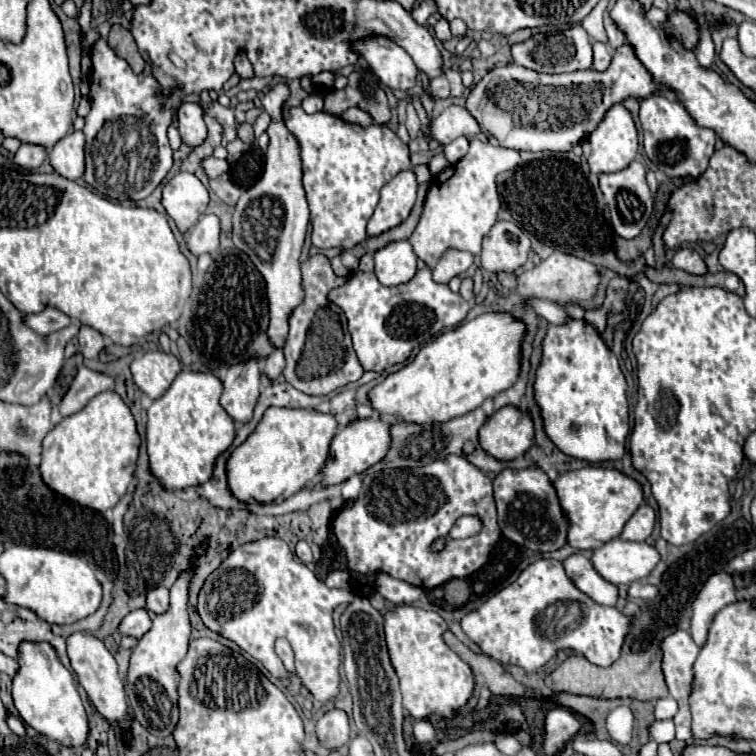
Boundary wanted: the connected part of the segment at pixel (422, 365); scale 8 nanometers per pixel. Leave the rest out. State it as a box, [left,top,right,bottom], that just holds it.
[369,313,525,423]

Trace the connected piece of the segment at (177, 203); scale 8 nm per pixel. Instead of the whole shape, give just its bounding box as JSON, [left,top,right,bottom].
[163,175,209,233]

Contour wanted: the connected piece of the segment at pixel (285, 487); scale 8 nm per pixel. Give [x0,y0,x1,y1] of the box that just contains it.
[227,407,337,503]

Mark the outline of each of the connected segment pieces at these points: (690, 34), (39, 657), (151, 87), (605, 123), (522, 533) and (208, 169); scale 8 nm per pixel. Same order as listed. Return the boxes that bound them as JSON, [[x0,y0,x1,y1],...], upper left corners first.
[[667,11,699,49],[13,643,89,747],[83,37,173,201],[583,103,639,173],[493,467,567,553],[201,155,229,179]]

